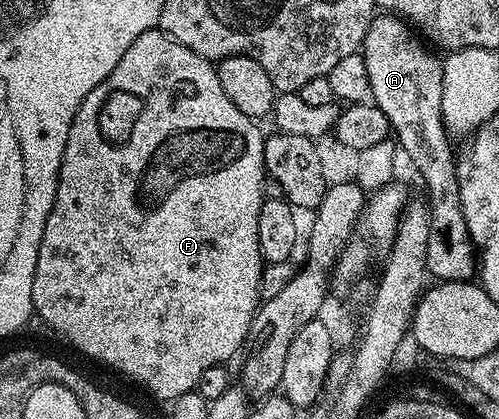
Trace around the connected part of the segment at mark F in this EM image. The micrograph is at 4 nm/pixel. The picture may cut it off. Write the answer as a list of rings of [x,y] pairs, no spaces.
[[[157,28],[136,36],[132,48],[120,56],[120,64],[88,92],[72,120],[72,128],[68,128],[56,200],[52,212],[48,212],[44,236],[40,236],[40,252],[36,256],[36,276],[32,280],[34,314],[42,317],[56,333],[63,334],[80,353],[127,374],[158,398],[173,400],[191,393],[207,368],[229,363],[229,358],[245,347],[254,313],[260,305],[258,293],[264,263],[256,236],[256,220],[260,220],[264,201],[262,185],[268,175],[264,164],[264,134],[258,131],[258,126],[255,119],[244,116],[244,112],[228,100],[224,88],[220,88],[218,72],[211,59],[192,52],[192,48],[184,48],[184,44]]]

